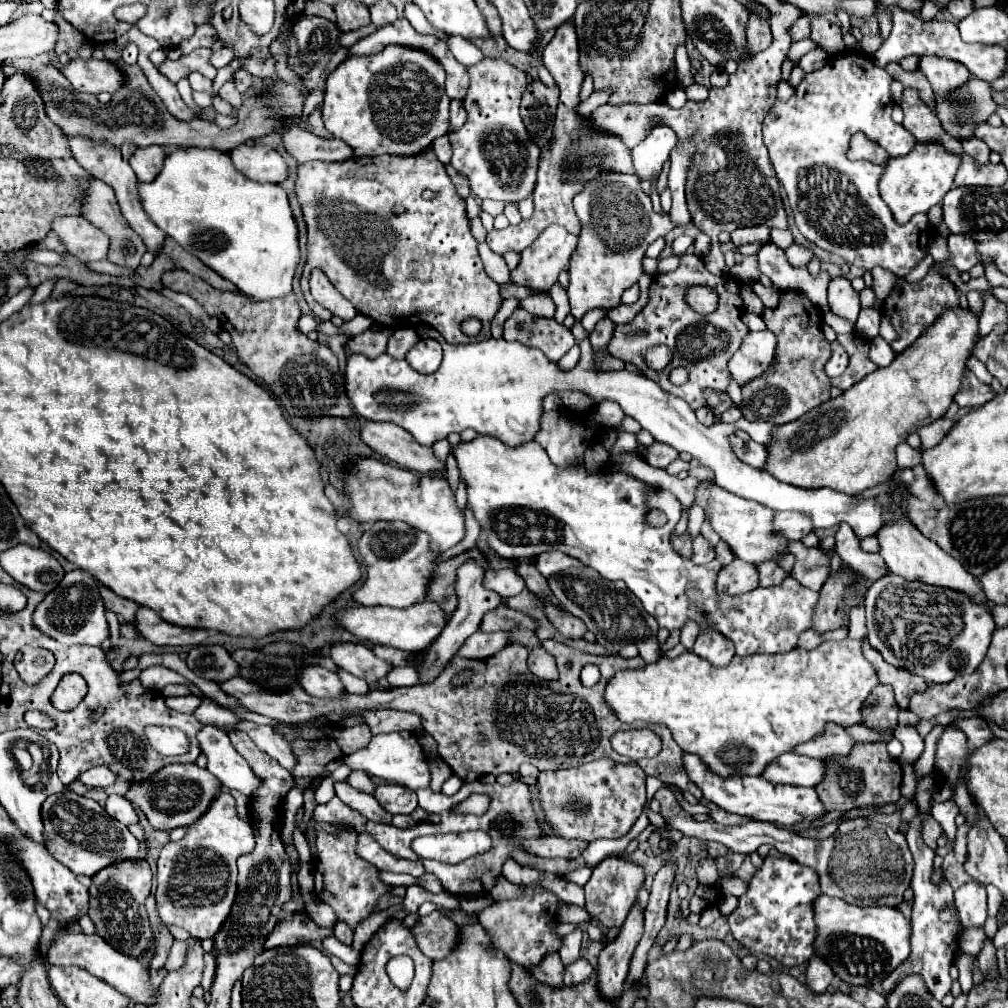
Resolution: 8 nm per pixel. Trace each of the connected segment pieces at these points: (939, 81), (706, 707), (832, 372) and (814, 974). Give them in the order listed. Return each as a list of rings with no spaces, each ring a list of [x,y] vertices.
[[[920,58],[918,70],[928,78],[934,94],[950,94],[950,90],[958,90],[962,82],[968,82],[972,78],[966,66],[946,58]]]
[[[840,640],[840,642],[822,642],[822,646],[814,648],[814,650],[790,650],[786,654],[754,654],[754,656],[746,656],[746,658],[736,658],[724,666],[724,668],[716,668],[712,666],[710,662],[698,658],[694,652],[684,652],[676,658],[666,658],[666,656],[660,656],[658,662],[654,664],[646,664],[642,668],[636,668],[636,670],[618,670],[610,682],[606,684],[606,690],[604,690],[604,700],[606,704],[610,706],[610,710],[618,716],[620,722],[624,724],[634,724],[634,722],[648,722],[648,724],[662,724],[662,726],[668,726],[670,732],[672,732],[672,738],[678,742],[678,746],[682,746],[684,752],[690,752],[690,754],[698,754],[704,764],[708,764],[708,768],[720,776],[734,776],[734,774],[740,774],[740,776],[760,776],[764,766],[770,764],[776,756],[784,754],[784,752],[790,752],[796,744],[800,742],[806,742],[810,738],[816,738],[818,734],[822,734],[824,730],[824,722],[836,722],[840,726],[850,726],[850,724],[860,724],[862,722],[862,716],[860,716],[860,706],[864,702],[864,698],[870,694],[870,690],[878,684],[878,678],[876,678],[876,672],[872,668],[872,664],[862,656],[862,650],[860,650],[862,642],[860,640]]]
[[[832,342],[832,356],[830,360],[826,362],[824,370],[826,370],[826,376],[828,378],[834,378],[834,376],[840,376],[848,366],[848,356],[844,352],[844,348],[838,344],[838,342]]]
[[[812,958],[808,964],[808,974],[806,974],[806,986],[810,992],[814,994],[822,994],[826,992],[826,988],[830,986],[834,978],[834,972],[830,970],[830,966],[826,966],[826,962],[822,962],[820,958]]]

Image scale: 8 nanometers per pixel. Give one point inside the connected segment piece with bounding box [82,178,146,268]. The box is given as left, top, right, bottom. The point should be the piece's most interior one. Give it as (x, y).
(100, 208)

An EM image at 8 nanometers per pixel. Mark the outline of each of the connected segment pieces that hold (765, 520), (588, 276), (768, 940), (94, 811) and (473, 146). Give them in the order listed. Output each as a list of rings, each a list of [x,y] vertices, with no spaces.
[[[710,480],[698,482],[694,504],[698,504],[704,510],[712,530],[730,546],[730,550],[736,558],[740,558],[744,562],[764,562],[764,560],[772,560],[780,552],[786,552],[788,540],[774,536],[774,528],[772,528],[774,510],[770,510],[758,502],[734,496],[734,494],[718,488]]]
[[[598,172],[594,184],[586,184],[582,192],[574,196],[574,210],[582,222],[582,232],[578,236],[578,246],[568,266],[568,280],[570,280],[568,298],[574,318],[580,320],[582,314],[592,308],[610,310],[616,304],[620,304],[622,292],[630,288],[634,282],[638,282],[638,276],[642,274],[642,258],[646,248],[656,238],[668,234],[674,228],[674,224],[670,222],[670,218],[664,218],[654,212],[650,196],[640,186],[640,178],[636,174],[622,174],[622,172]]]
[[[766,856],[762,868],[754,874],[738,908],[728,916],[734,938],[750,952],[762,952],[776,958],[784,966],[796,966],[812,956],[816,936],[812,900],[818,898],[818,876],[812,868],[800,866],[790,858]]]
[[[66,788],[62,794],[52,794],[46,798],[42,804],[42,822],[48,852],[58,862],[66,864],[74,874],[94,876],[108,864],[124,858],[138,858],[138,840],[128,832],[128,828],[116,818],[110,818],[96,800],[78,796],[70,788]]]
[[[492,58],[470,66],[468,74],[470,90],[464,98],[468,120],[460,130],[448,134],[452,146],[450,164],[468,178],[472,192],[482,200],[520,202],[534,190],[540,156],[520,118],[520,98],[528,88],[526,74],[504,60]]]

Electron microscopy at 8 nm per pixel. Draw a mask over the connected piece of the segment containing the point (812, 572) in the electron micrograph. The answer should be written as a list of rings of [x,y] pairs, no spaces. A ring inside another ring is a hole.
[[[790,542],[796,566],[792,576],[810,590],[820,590],[830,574],[830,560],[820,548],[806,548],[802,542]]]

